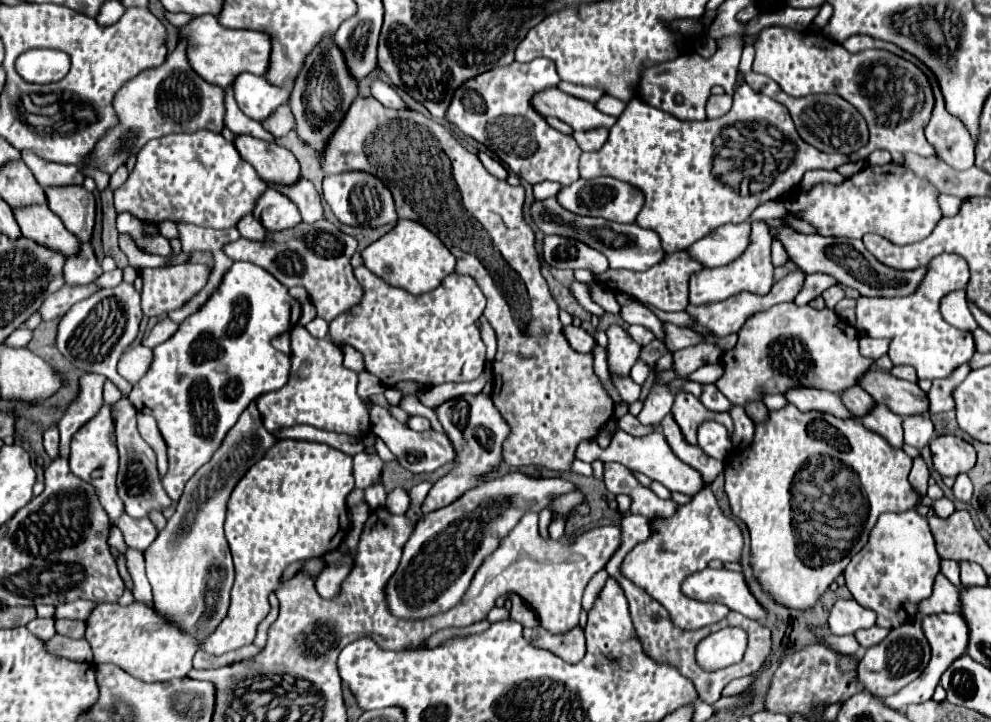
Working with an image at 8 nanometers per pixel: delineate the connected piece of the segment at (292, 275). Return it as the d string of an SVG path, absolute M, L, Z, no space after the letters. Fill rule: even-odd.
M321 219L313 225L301 223L295 229L269 233L267 241L249 241L239 239L227 243L223 247L225 255L233 261L249 261L265 271L269 271L277 281L285 287L301 285L307 289L311 303L317 309L317 315L325 321L333 321L337 315L353 309L353 305L361 303L363 289L357 283L351 267L351 255L357 249L357 241L351 235L341 233L331 221Z

